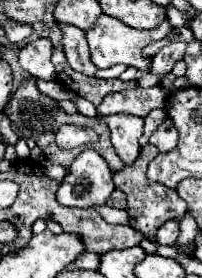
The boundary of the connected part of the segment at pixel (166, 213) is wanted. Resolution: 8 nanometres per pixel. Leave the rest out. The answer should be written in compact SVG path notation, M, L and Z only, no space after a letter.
M148 144L140 150L140 156L138 160L126 168L126 170L120 170L114 174L114 184L118 190L122 190L126 196L128 196L128 212L132 216L132 228L140 230L146 238L154 238L156 230L166 222L166 220L172 220L172 218L182 218L186 214L186 202L176 194L176 190L172 188L166 188L164 184L152 184L146 180L146 168L148 164L156 158L158 154L158 148L154 144Z

